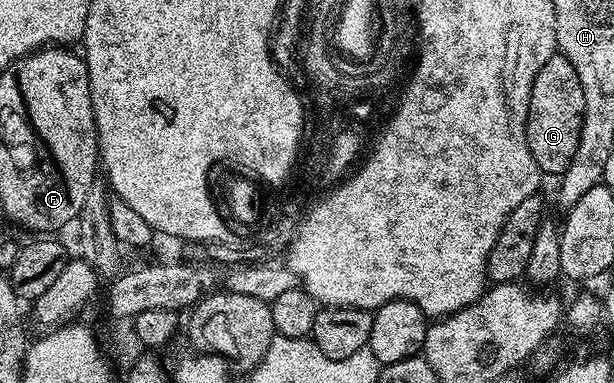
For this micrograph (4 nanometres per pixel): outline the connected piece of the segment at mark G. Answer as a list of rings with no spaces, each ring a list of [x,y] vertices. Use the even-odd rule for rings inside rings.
[[[561,54],[548,58],[540,74],[536,74],[536,82],[532,82],[530,113],[526,123],[528,150],[532,150],[532,158],[536,158],[536,166],[543,174],[561,174],[568,170],[572,154],[576,154],[576,146],[580,146],[583,114],[584,90],[580,86],[580,78],[576,78],[572,62]]]

